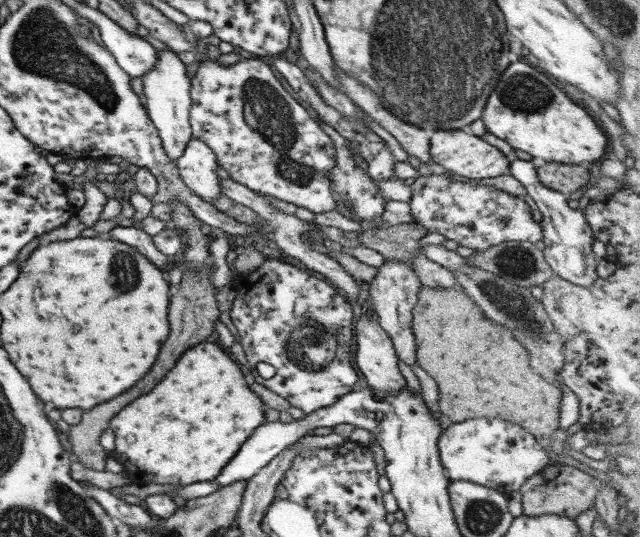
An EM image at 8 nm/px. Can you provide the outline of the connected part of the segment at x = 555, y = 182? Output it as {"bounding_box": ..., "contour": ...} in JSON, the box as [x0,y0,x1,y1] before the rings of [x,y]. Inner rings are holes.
{"bounding_box":[536,162,590,195],"contour":[[[546,162],[545,165],[536,168],[536,173],[538,179],[540,179],[540,183],[543,183],[550,189],[567,195],[578,191],[578,189],[580,191],[580,187],[586,187],[586,185],[590,183],[590,171],[586,165],[573,166],[558,162]]]}

